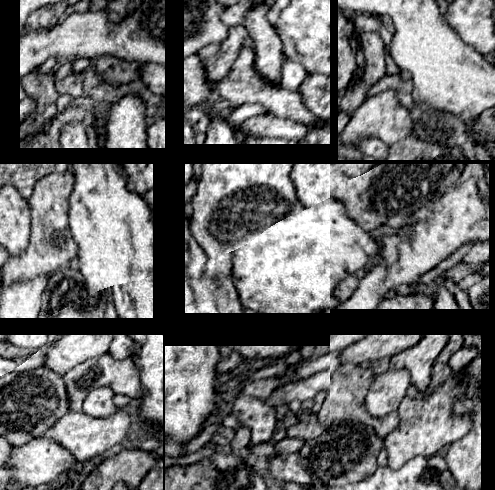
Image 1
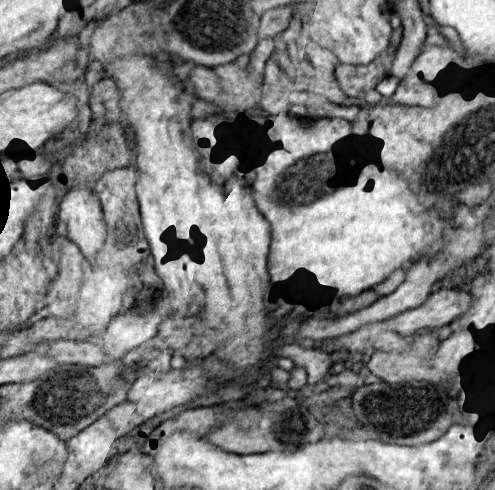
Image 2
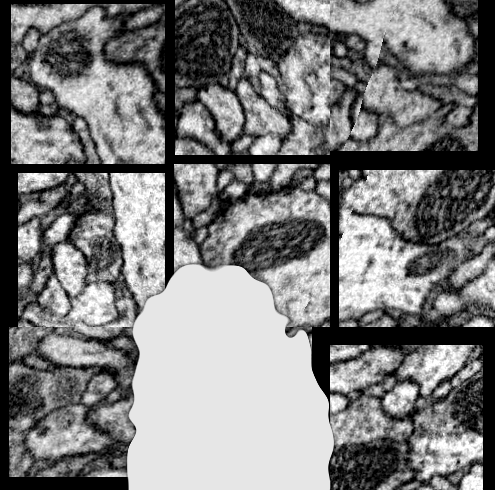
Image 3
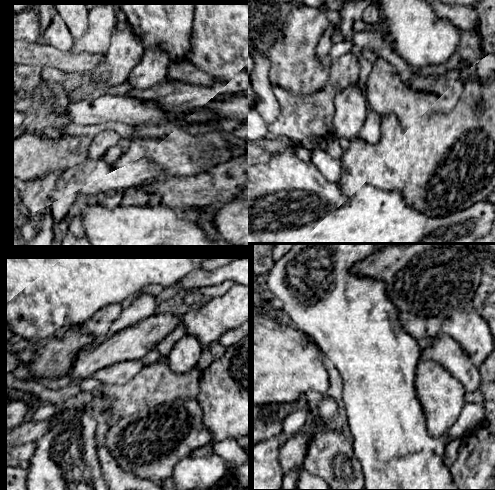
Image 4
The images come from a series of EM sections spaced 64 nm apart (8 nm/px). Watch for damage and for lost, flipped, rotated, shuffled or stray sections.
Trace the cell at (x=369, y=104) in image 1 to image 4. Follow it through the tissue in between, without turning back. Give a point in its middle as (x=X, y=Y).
(x=386, y=91)

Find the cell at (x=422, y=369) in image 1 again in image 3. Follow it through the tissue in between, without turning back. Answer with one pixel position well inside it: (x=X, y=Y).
(x=442, y=359)

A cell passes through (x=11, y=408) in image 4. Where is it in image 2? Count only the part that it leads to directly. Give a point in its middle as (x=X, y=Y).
(x=299, y=377)

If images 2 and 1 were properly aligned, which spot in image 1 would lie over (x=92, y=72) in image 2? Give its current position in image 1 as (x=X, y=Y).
(x=61, y=68)

